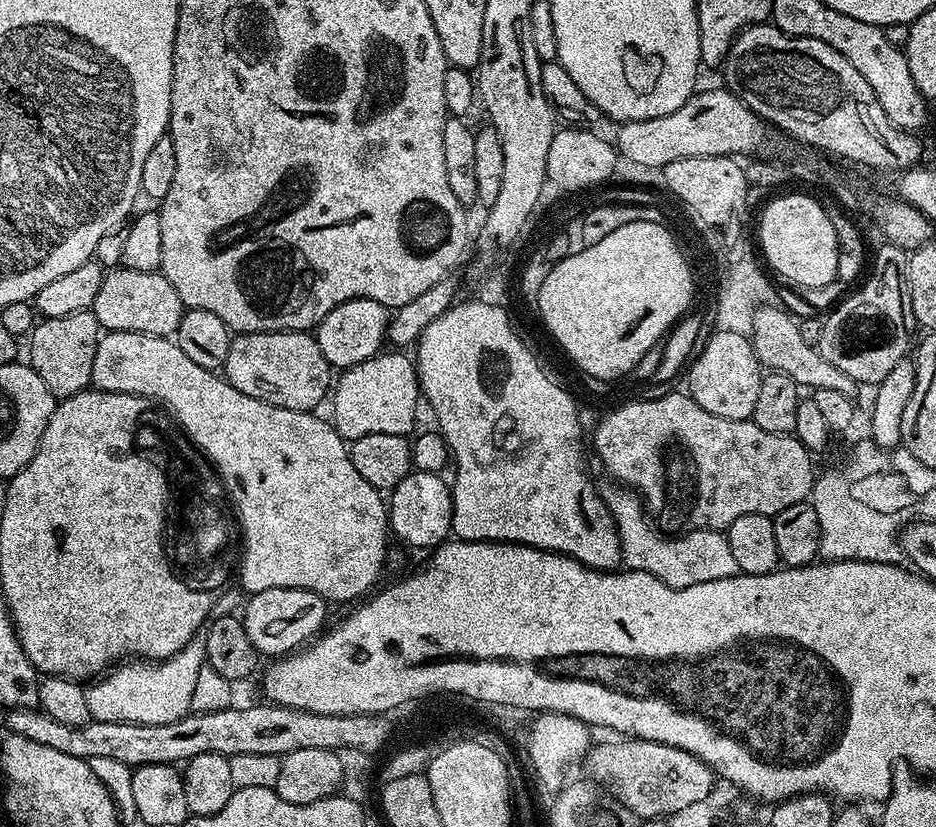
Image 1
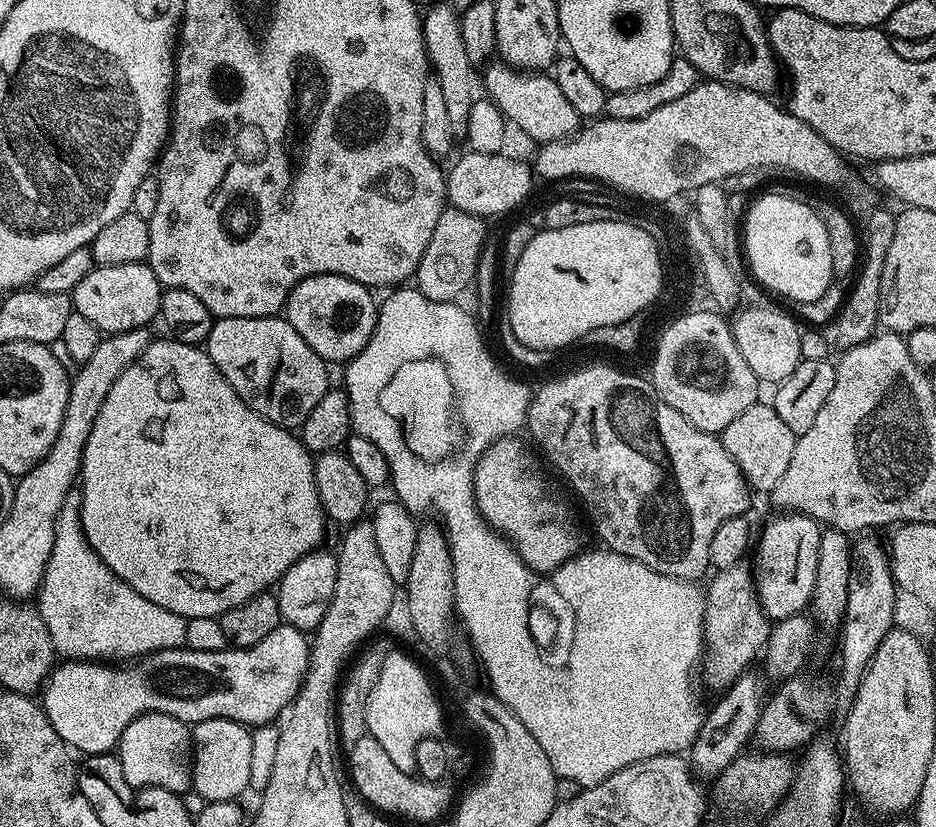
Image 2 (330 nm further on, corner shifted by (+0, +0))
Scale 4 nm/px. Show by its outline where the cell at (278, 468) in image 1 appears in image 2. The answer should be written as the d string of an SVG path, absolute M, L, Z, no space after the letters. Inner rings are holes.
M171 338L163 339L153 339L148 349L137 358L136 363L116 379L114 386L110 386L110 394L106 394L102 402L102 410L98 410L98 418L90 430L90 438L86 442L84 458L80 465L82 530L100 561L115 576L122 578L122 582L138 590L142 598L150 598L154 606L162 606L162 610L170 610L187 621L212 616L218 618L226 610L242 606L242 602L254 598L260 592L269 591L284 577L286 570L294 566L294 562L323 545L320 543L324 540L326 517L314 482L314 456L295 431L280 428L250 410L250 406L246 406L246 402L238 398L230 382L226 382L218 366L214 366L203 347L183 344Z

